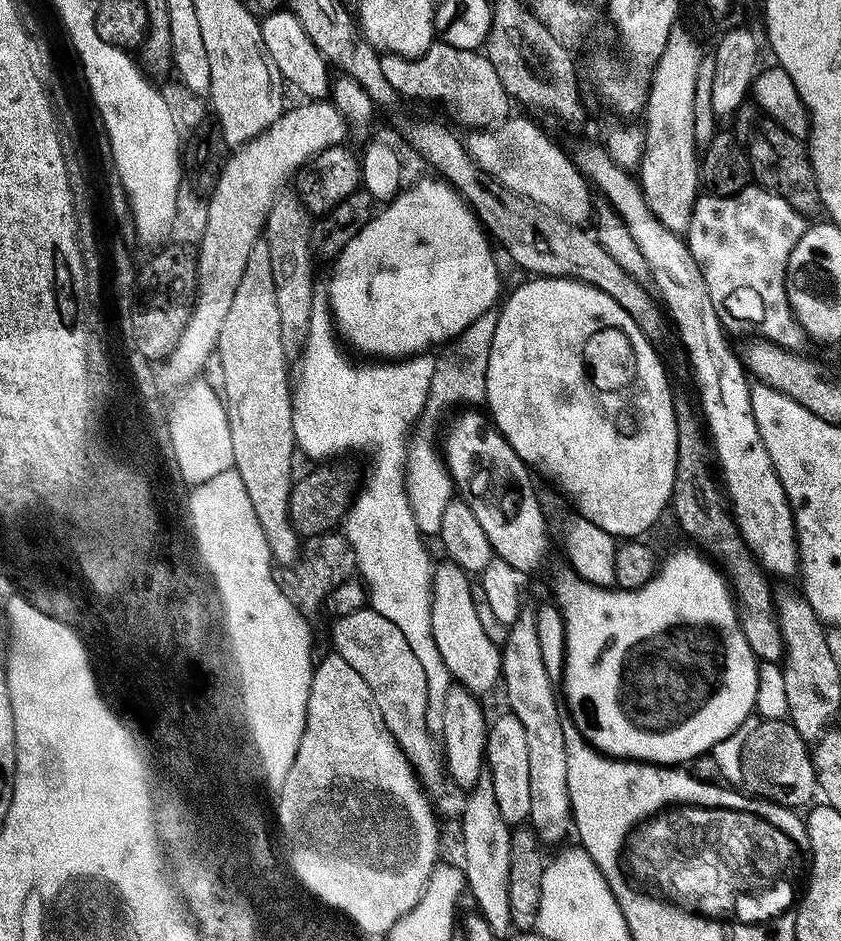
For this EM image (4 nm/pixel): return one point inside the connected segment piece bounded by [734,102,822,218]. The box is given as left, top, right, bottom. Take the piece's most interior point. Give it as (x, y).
(778, 162)

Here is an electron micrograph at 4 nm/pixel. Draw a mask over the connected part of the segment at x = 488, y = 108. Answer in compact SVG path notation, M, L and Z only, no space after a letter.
M433 42L421 56L381 55L380 65L382 66L382 78L386 78L386 82L390 82L393 93L400 95L401 92L402 95L410 96L414 100L444 100L445 106L452 108L457 122L465 124L465 129L484 130L509 119L510 97L503 89L497 71L494 70L494 66L488 61L483 51Z

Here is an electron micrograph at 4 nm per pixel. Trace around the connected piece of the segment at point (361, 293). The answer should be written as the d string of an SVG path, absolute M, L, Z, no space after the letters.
M443 178L431 179L420 180L417 184L410 186L408 184L407 187L397 193L396 199L385 203L373 215L371 222L366 226L362 226L362 230L358 230L358 234L354 234L354 238L350 238L350 242L346 242L346 246L340 252L340 255L335 257L334 263L331 265L331 267L333 266L332 277L328 280L326 295L328 297L328 306L332 310L334 328L339 339L349 349L357 348L364 355L361 357L383 358L385 361L395 362L401 358L427 353L432 350L435 344L444 344L447 340L449 342L455 341L474 321L482 318L482 314L493 311L501 299L500 268L496 265L495 254L492 253L491 246L493 247L493 245L490 243L489 233L484 225L477 220L476 213L469 208L466 201L464 201L464 197L447 180Z

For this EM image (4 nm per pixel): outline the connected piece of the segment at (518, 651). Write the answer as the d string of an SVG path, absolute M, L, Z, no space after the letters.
M521 611L520 617L509 627L502 647L500 675L502 689L508 695L507 707L521 722L529 747L531 807L528 822L541 843L554 844L568 832L570 834L573 825L566 786L566 738L562 734L566 720L560 717L562 704L558 699L557 685L556 688L552 685L555 684L554 677L546 670L546 662L542 662L535 611Z

